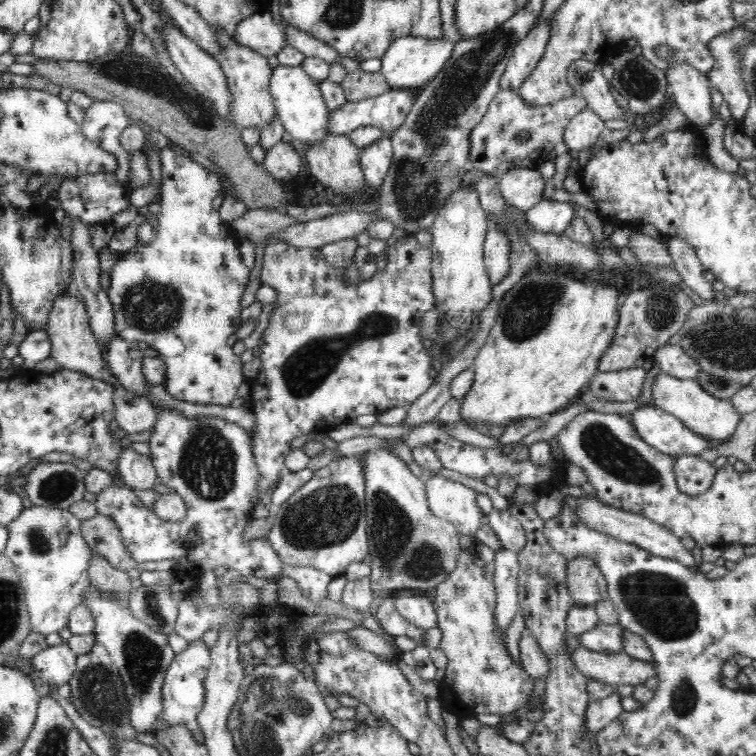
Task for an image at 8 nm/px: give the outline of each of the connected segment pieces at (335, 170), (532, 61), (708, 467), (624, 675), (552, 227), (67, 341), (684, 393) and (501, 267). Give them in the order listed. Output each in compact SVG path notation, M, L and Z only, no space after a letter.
M330 134L322 143L318 145L311 143L306 145L305 148L306 150L303 153L308 162L308 168L323 186L332 188L340 194L346 194L346 196L350 196L350 199L366 192L366 179L364 179L359 161L362 148L356 147L350 141L350 137Z
M547 18L532 27L518 43L499 83L502 90L519 89L534 71L542 59L544 50L546 50L546 42L550 38L550 20L551 18Z
M680 455L674 462L678 489L686 495L699 495L710 488L717 469L700 455Z
M582 646L569 649L569 656L587 680L616 688L620 684L637 686L658 676L652 662L633 659L624 652L596 652Z
M542 200L525 212L528 223L545 233L564 233L566 227L577 217L573 207L566 202Z
M71 291L70 294L60 294L54 299L50 314L48 315L47 333L50 338L52 349L51 357L56 360L61 368L71 371L80 371L92 378L98 378L111 385L119 386L119 381L109 370L106 359L89 323L84 303L78 300L78 294Z
M659 373L652 385L653 404L678 417L688 429L706 439L730 440L736 432L741 414L731 403L731 399L719 399L708 394L696 379L679 379L672 375Z
M490 227L484 242L484 264L492 286L498 284L510 268L510 237Z

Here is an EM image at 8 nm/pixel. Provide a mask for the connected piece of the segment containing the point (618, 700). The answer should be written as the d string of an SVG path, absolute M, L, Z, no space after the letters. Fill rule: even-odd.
M616 691L608 698L591 701L586 712L586 727L596 737L608 723L611 723L624 711L622 698Z

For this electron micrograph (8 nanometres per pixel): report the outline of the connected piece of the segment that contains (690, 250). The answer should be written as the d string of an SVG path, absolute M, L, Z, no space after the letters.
M666 237L666 245L674 261L675 269L678 270L686 286L690 286L705 303L714 301L716 291L714 291L712 283L704 279L702 275L705 268L700 263L695 248L681 238L676 237Z

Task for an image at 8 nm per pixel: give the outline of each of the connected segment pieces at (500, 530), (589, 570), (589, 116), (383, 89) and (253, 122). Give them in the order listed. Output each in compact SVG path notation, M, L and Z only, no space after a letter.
M493 509L492 512L485 515L485 520L496 533L504 549L518 554L526 546L524 527L514 515L510 514L509 509L502 511Z
M579 557L567 564L567 586L572 604L596 608L608 597L607 581L594 559Z
M588 108L571 119L563 137L564 143L573 154L582 149L589 150L597 143L605 128L605 121Z
M361 69L347 74L341 82L341 88L344 90L347 102L352 103L381 96L391 89L380 71L364 72Z
M229 41L224 44L215 60L221 64L223 74L228 81L229 92L233 97L231 116L232 122L235 122L234 126L239 130L244 128L264 130L272 122L271 118L276 116L275 101L269 92L273 69L270 68L267 58L246 45Z

